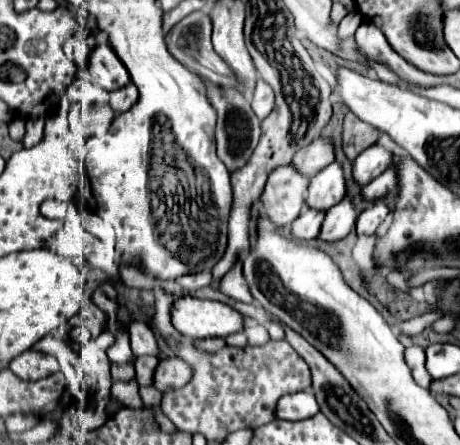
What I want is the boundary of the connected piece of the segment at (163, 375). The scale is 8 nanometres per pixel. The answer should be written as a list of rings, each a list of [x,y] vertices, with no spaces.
[[[161,359],[155,375],[153,375],[153,387],[159,389],[161,393],[169,391],[169,389],[179,389],[183,387],[183,383],[187,383],[187,379],[191,379],[191,367],[187,367],[187,363],[183,363],[181,359]]]

